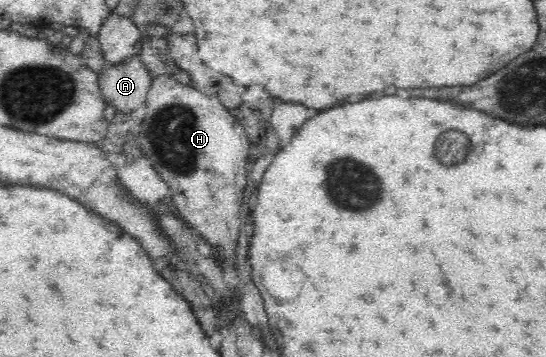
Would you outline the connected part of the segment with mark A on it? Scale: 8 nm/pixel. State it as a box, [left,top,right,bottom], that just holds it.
[98,53,153,112]

